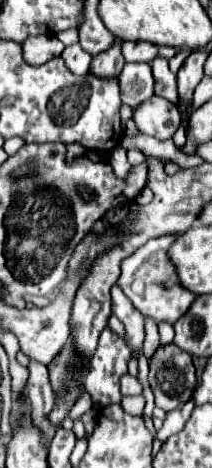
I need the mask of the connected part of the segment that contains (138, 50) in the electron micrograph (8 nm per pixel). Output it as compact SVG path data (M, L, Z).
M125 41L123 43L123 57L129 63L145 61L151 63L157 57L157 45L149 45L149 41Z

